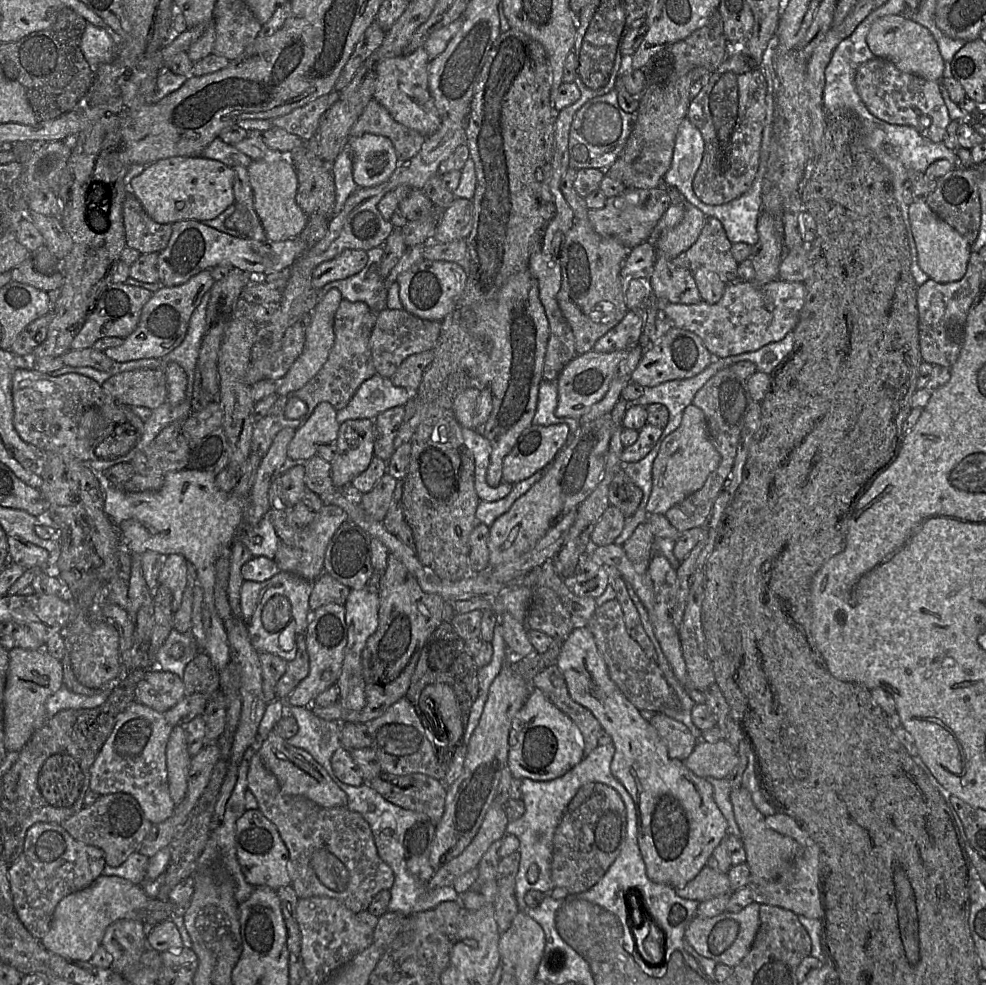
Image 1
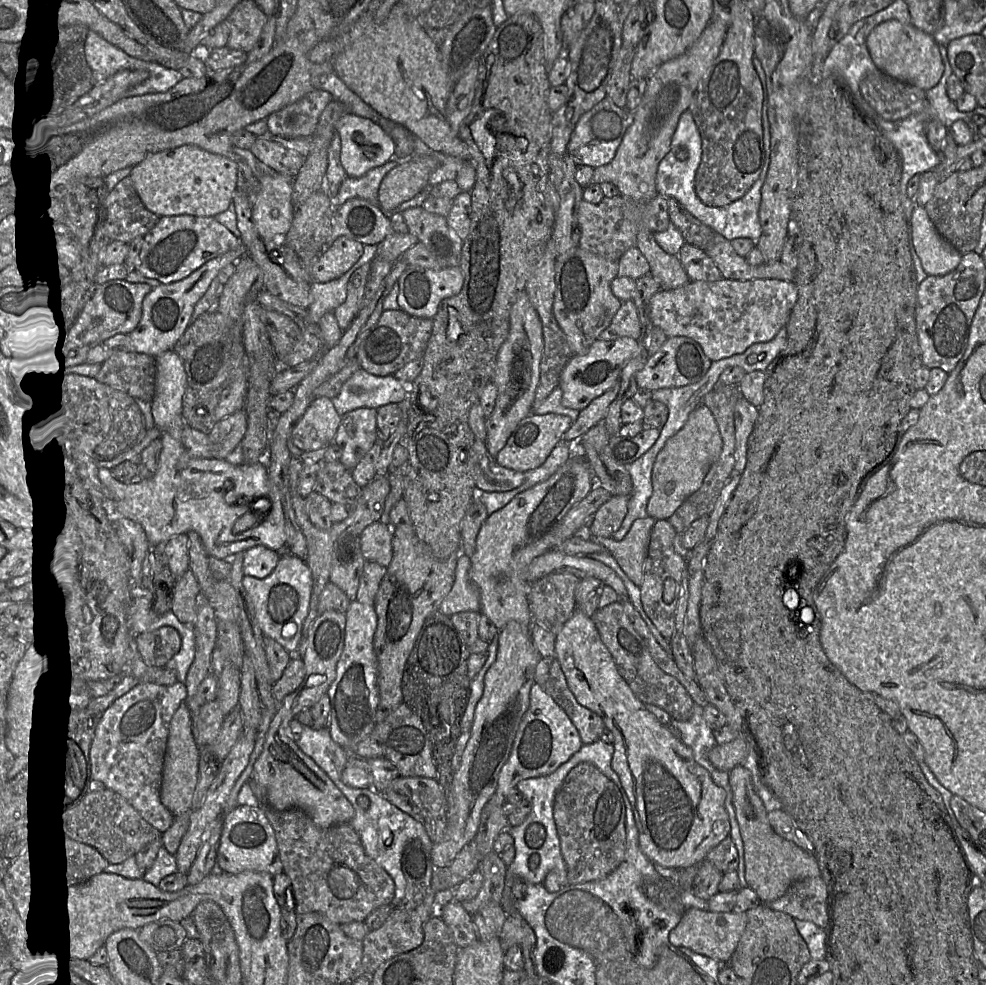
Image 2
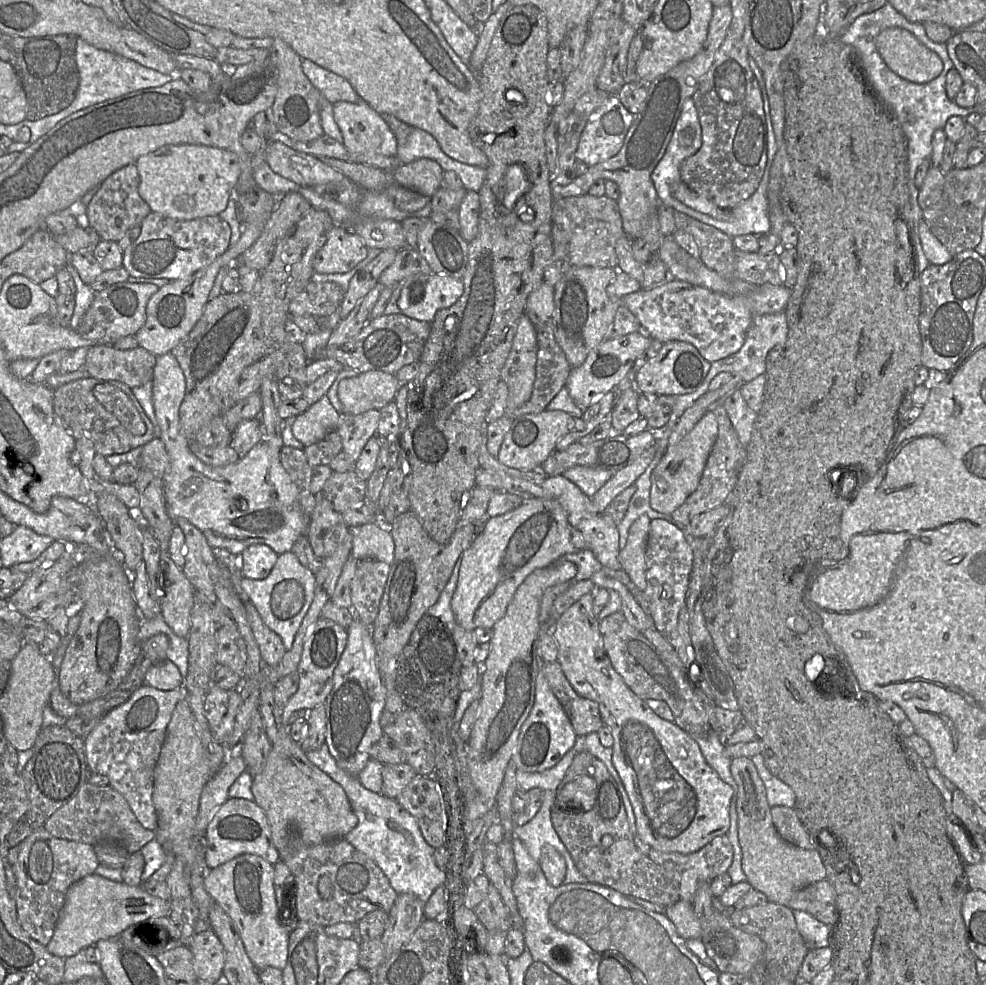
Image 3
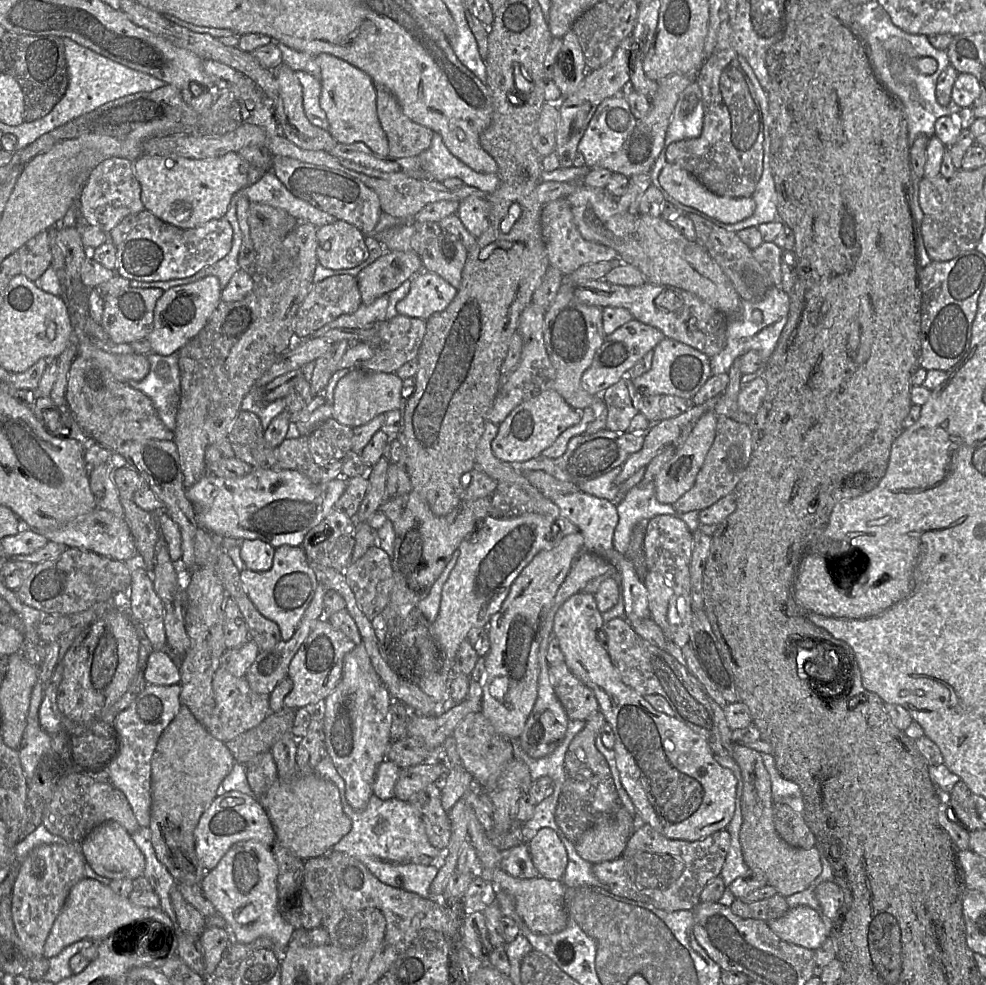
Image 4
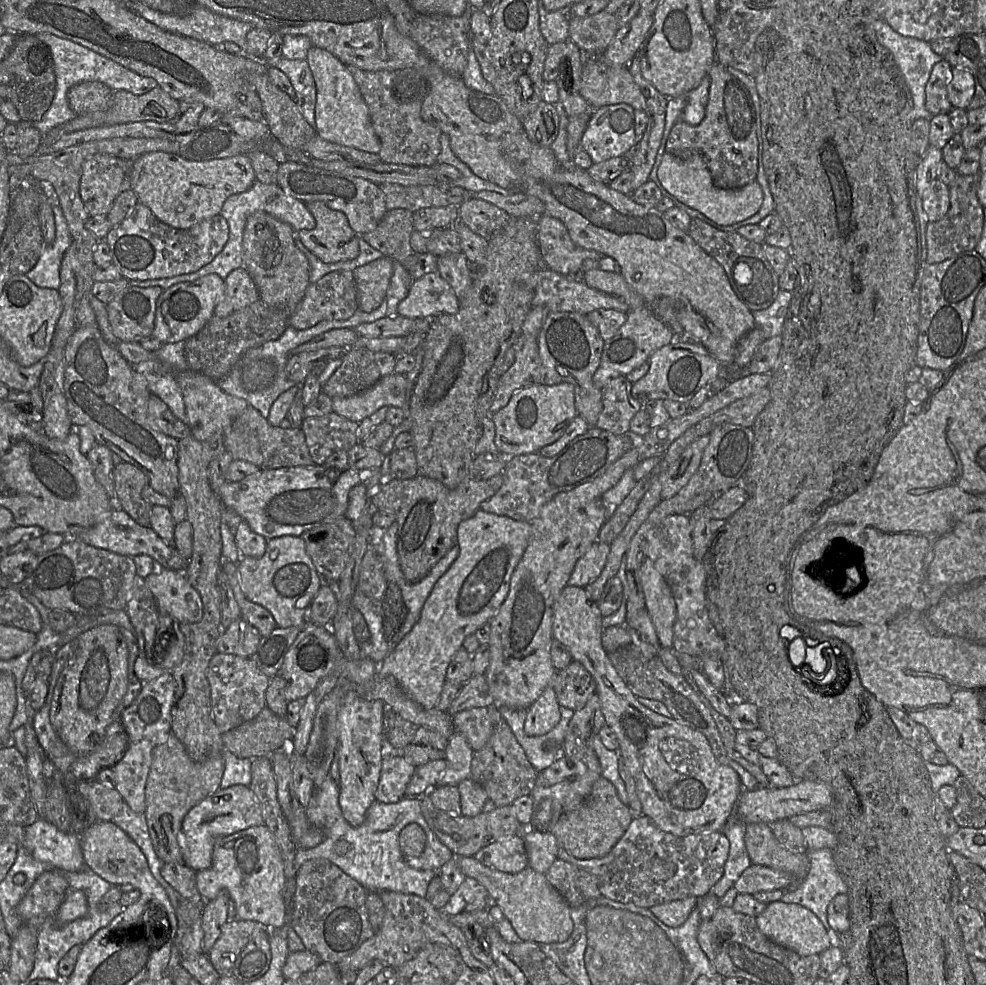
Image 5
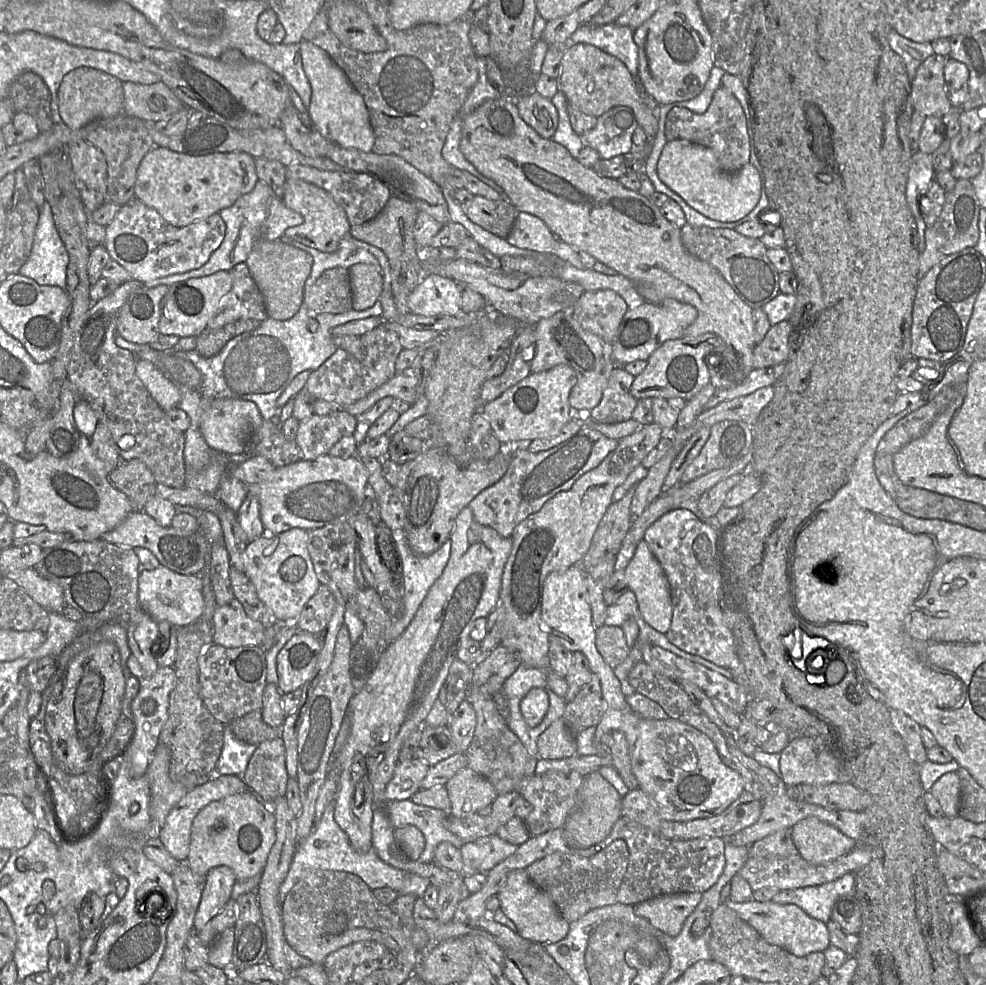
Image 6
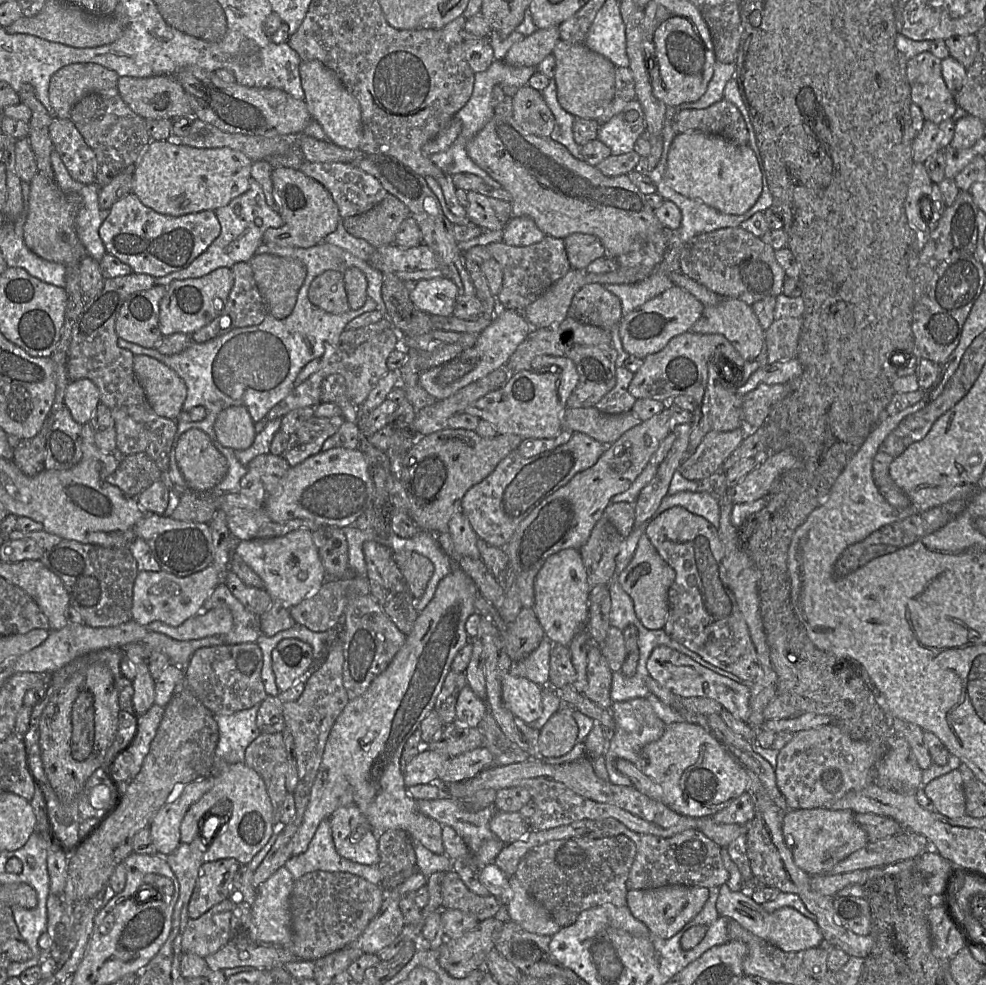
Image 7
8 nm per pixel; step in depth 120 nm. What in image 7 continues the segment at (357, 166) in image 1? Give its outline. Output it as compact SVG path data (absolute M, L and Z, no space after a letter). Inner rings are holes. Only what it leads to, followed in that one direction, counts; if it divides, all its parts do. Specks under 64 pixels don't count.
M318 60L301 61L299 71L308 111L312 119L321 125L328 140L342 148L359 149L362 118L358 100L346 89L336 73Z

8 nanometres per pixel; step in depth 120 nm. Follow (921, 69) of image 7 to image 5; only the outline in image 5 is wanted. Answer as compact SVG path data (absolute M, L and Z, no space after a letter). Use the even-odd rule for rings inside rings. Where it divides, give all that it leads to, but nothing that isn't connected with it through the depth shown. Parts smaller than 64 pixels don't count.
M947 60L936 63L926 84L926 109L934 116L949 114L954 108L948 97L948 81L952 66Z

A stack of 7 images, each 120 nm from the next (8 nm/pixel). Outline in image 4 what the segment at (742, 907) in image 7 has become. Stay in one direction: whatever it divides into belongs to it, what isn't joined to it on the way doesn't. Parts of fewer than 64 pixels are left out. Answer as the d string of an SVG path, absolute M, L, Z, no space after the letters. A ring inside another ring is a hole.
M808 906L790 908L782 917L767 922L783 941L815 952L829 938L819 915Z

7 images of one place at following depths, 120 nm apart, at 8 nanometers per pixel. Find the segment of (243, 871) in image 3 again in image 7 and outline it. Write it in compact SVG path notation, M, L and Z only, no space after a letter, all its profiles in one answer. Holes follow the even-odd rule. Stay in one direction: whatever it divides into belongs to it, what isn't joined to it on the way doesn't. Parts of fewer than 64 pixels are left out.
M215 755L213 763L214 779L212 788L187 810L180 825L181 843L190 843L201 834L203 820L208 817L208 826L215 818L217 807L224 805L218 810L223 810L223 820L220 828L212 836L211 843L204 836L202 841L208 846L203 854L204 862L213 862L220 859L234 858L241 865L247 865L253 857L266 845L272 834L277 831L278 825L273 816L273 808L268 796L265 784L260 775L248 767L245 762L230 764Z

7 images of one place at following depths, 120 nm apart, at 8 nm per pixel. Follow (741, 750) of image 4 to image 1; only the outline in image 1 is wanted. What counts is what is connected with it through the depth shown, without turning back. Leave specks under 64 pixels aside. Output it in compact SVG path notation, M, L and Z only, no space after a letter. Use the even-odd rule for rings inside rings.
M743 786L730 792L735 820L740 830L740 839L746 851L746 864L752 877L770 879L776 877L782 868L793 860L802 847L792 838L770 829L765 822L765 816L755 807L750 792Z

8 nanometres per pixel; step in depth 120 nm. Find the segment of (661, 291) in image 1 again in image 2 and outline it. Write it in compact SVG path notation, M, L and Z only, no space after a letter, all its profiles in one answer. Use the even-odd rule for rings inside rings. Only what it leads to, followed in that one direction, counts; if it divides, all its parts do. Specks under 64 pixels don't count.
M642 228L638 231L636 246L649 263L650 275L662 289L674 289L690 281L678 255L665 252L649 229Z

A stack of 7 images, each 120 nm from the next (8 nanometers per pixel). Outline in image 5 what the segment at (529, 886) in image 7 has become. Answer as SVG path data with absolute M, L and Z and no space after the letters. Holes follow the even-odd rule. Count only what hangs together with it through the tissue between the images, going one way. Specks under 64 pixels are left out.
M556 859L545 875L570 907L577 907L602 896L597 878L570 862Z

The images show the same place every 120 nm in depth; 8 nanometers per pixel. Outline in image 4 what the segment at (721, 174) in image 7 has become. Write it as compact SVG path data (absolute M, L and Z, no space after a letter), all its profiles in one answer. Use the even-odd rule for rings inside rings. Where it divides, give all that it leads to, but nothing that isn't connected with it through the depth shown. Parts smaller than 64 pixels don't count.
M670 164L658 177L660 186L677 202L694 208L724 224L735 224L749 218L755 211L752 197L718 196L708 190L686 170Z

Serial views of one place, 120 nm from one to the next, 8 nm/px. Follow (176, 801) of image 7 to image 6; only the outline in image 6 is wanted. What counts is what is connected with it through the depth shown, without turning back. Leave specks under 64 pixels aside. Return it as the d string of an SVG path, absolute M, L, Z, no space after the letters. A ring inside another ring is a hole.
M212 775L205 783L191 789L169 812L165 824L159 831L159 839L171 856L179 862L185 862L189 853L191 825L196 815L213 801L249 790L242 778L234 775Z

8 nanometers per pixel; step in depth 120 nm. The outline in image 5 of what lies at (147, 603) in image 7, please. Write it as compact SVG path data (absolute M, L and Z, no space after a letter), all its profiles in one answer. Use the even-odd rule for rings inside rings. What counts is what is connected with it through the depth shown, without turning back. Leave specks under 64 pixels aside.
M159 569L144 580L155 598L160 614L167 614L180 624L201 620L203 605L200 595L183 572Z

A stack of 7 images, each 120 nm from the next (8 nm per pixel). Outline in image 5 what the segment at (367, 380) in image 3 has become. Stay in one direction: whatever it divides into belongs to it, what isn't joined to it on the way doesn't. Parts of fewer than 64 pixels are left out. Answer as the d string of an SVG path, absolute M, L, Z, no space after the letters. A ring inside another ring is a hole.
M394 371L358 394L332 398L332 408L334 413L360 423L385 406L407 409L411 393L408 376Z

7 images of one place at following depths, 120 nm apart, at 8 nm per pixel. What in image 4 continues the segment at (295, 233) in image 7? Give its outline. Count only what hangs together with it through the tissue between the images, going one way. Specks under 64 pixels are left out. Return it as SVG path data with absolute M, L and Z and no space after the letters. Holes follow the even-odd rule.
M343 220L319 227L316 237L317 261L324 268L354 268L369 256L365 235Z

